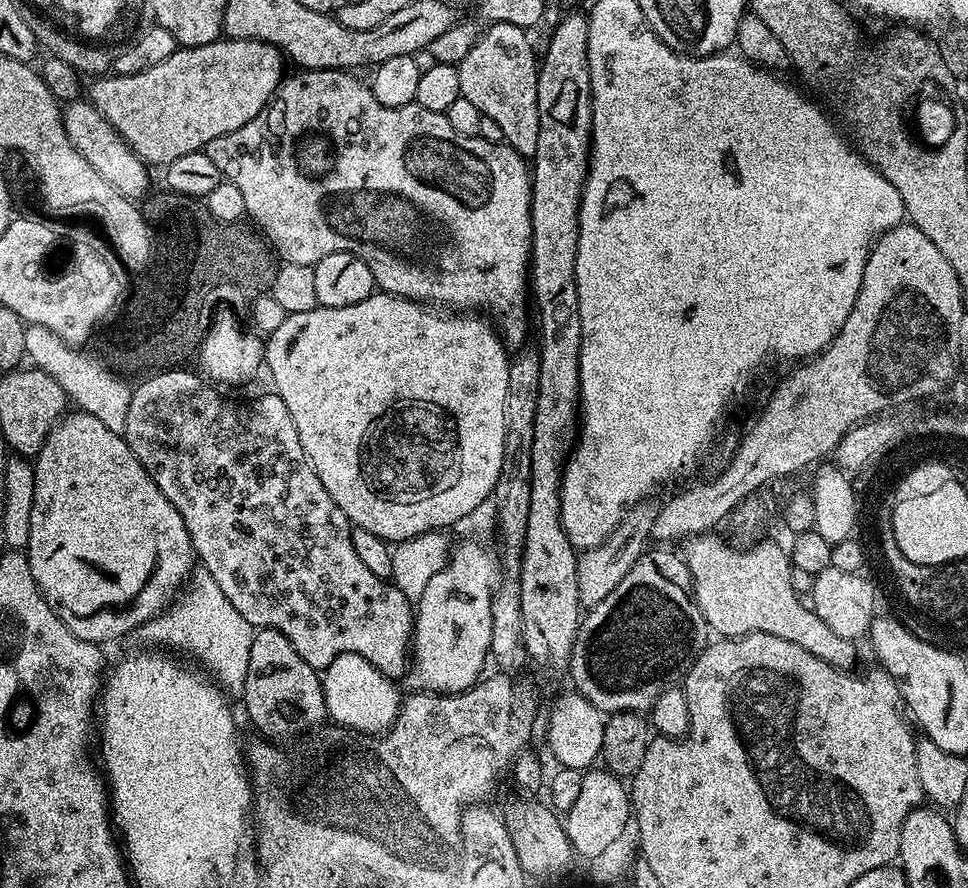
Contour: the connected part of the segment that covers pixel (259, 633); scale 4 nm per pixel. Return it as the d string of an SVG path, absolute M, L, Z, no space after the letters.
M273 628L253 631L250 642L250 666L244 679L244 708L261 737L272 742L284 742L291 736L299 737L326 720L321 673L290 646L290 638Z

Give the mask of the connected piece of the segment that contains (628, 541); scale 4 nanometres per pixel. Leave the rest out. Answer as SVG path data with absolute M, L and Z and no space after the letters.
M641 502L629 507L620 525L604 541L579 553L576 577L581 605L591 606L602 602L602 598L606 598L606 594L610 594L610 590L614 590L614 586L618 586L618 582L622 582L622 578L630 574L630 566L634 566L634 562L638 562L638 558L644 555L649 547L657 511L657 505L655 503L652 505L652 502Z

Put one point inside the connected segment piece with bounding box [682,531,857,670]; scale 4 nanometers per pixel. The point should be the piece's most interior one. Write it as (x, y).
(749, 591)

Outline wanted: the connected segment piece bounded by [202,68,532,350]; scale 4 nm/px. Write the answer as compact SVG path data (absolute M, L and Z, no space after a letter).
M313 68L311 70L300 70L295 74L297 76L289 75L287 79L281 83L268 107L254 118L250 118L250 122L246 122L246 126L242 126L238 130L230 130L230 134L222 134L218 138L214 138L202 150L210 158L210 162L214 162L214 166L218 166L221 177L230 182L234 182L234 186L238 186L239 192L242 193L242 198L246 201L246 210L248 211L247 219L255 225L260 235L268 241L273 253L275 253L283 263L297 264L298 266L315 266L322 258L326 258L326 254L334 254L335 252L349 252L355 256L360 256L362 262L366 262L370 274L374 274L374 282L379 291L386 292L390 296L400 296L404 300L415 300L416 303L421 306L441 304L441 306L436 306L444 310L480 310L476 308L485 308L485 310L489 312L487 315L490 317L491 323L494 325L500 339L504 342L505 349L519 349L521 345L525 343L525 341L523 342L524 335L528 332L528 316L524 313L524 296L526 300L526 293L530 288L530 257L532 254L532 223L530 222L532 182L530 179L530 168L525 158L520 156L508 143L483 140L480 135L463 136L462 134L458 134L458 130L454 130L454 126L450 126L448 117L443 112L426 110L426 106L415 102L407 104L406 106L398 106L397 108L382 106L382 102L378 102L378 98L374 98L371 87L369 87L365 81L363 84L363 82L356 77L359 75L353 74L351 71L338 68Z

